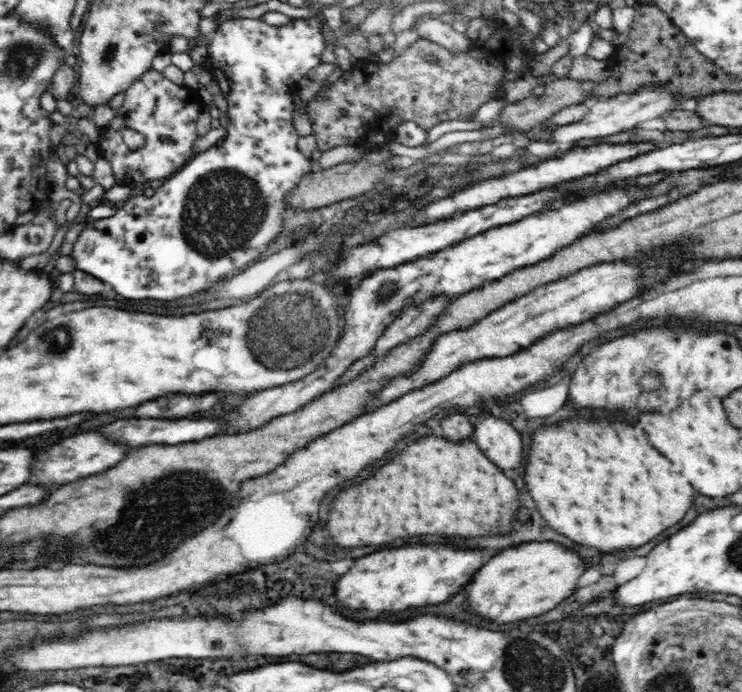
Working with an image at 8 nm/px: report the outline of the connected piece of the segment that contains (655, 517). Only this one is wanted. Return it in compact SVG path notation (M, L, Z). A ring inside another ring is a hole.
M578 418L570 422L564 420L558 426L540 428L532 440L524 480L544 520L556 532L568 536L576 544L602 552L614 552L612 548L636 548L654 540L660 532L684 518L684 514L692 508L694 496L694 488L672 470L668 458L652 448L648 436L642 430L624 422L608 420L594 422Z

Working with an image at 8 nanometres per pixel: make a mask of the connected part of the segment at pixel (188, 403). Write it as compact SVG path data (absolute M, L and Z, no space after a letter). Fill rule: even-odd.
M166 396L154 402L146 402L136 408L138 418L186 418L198 410L208 410L220 396L192 398L192 396Z

